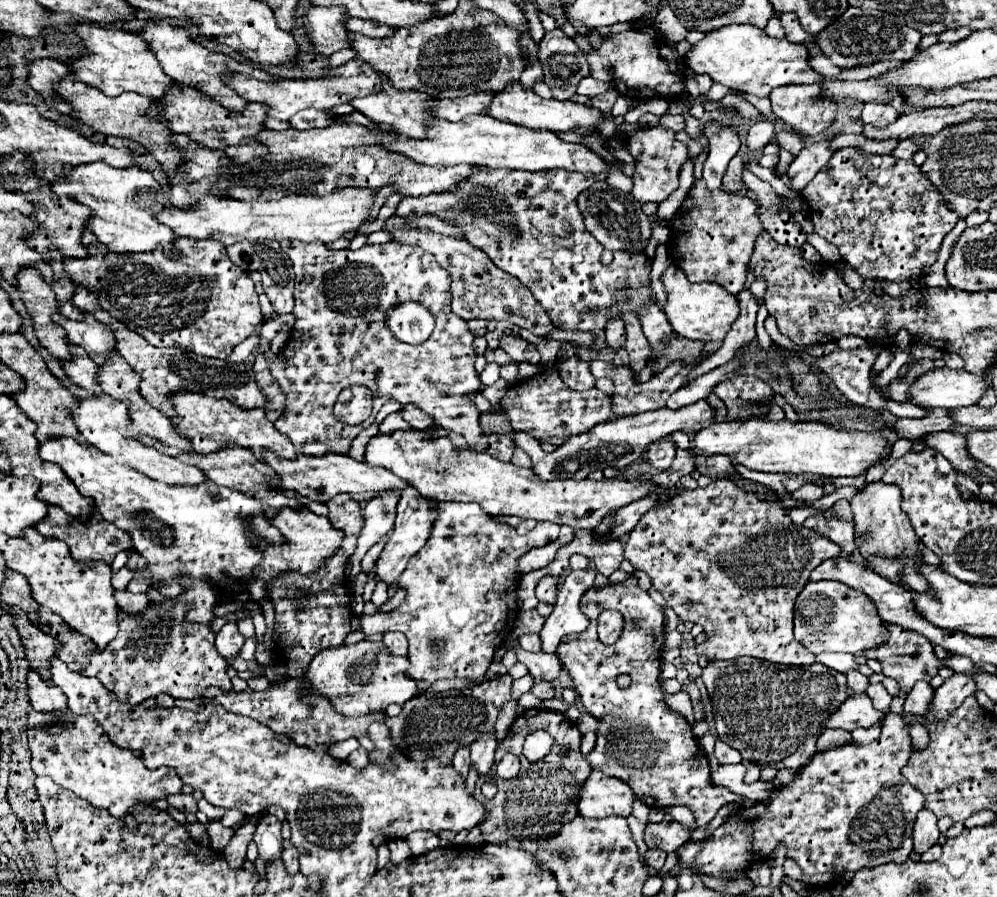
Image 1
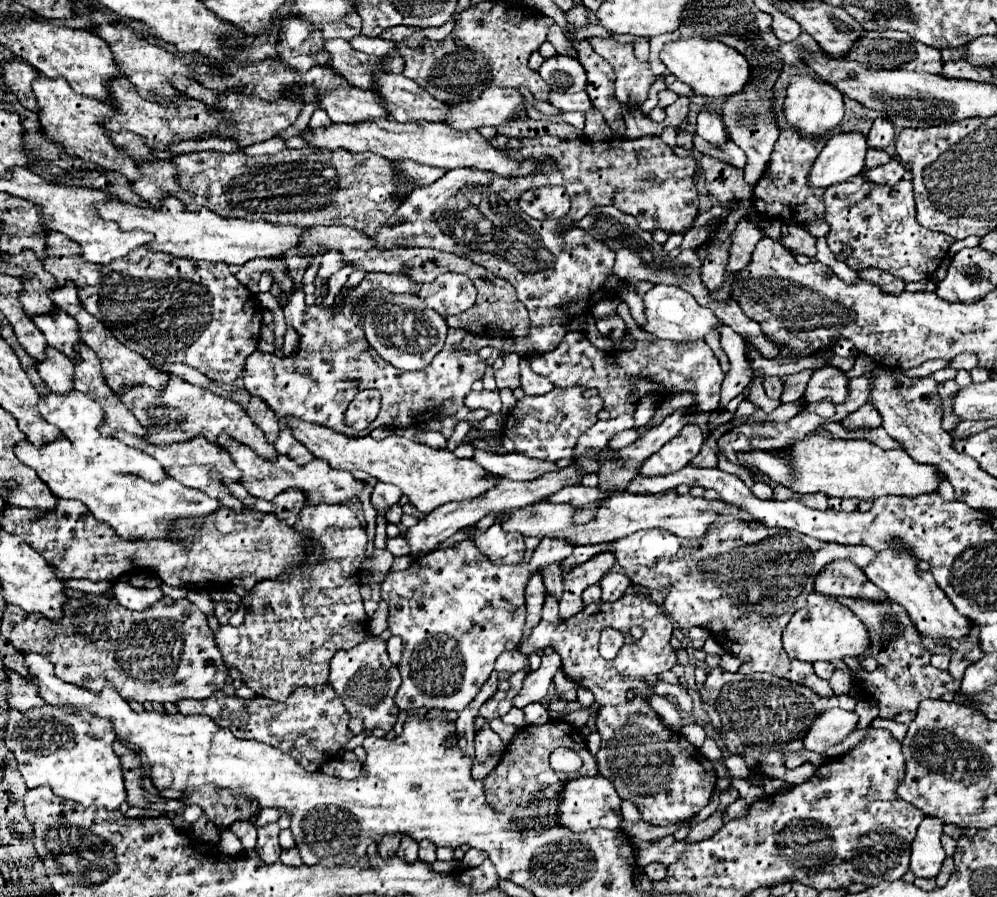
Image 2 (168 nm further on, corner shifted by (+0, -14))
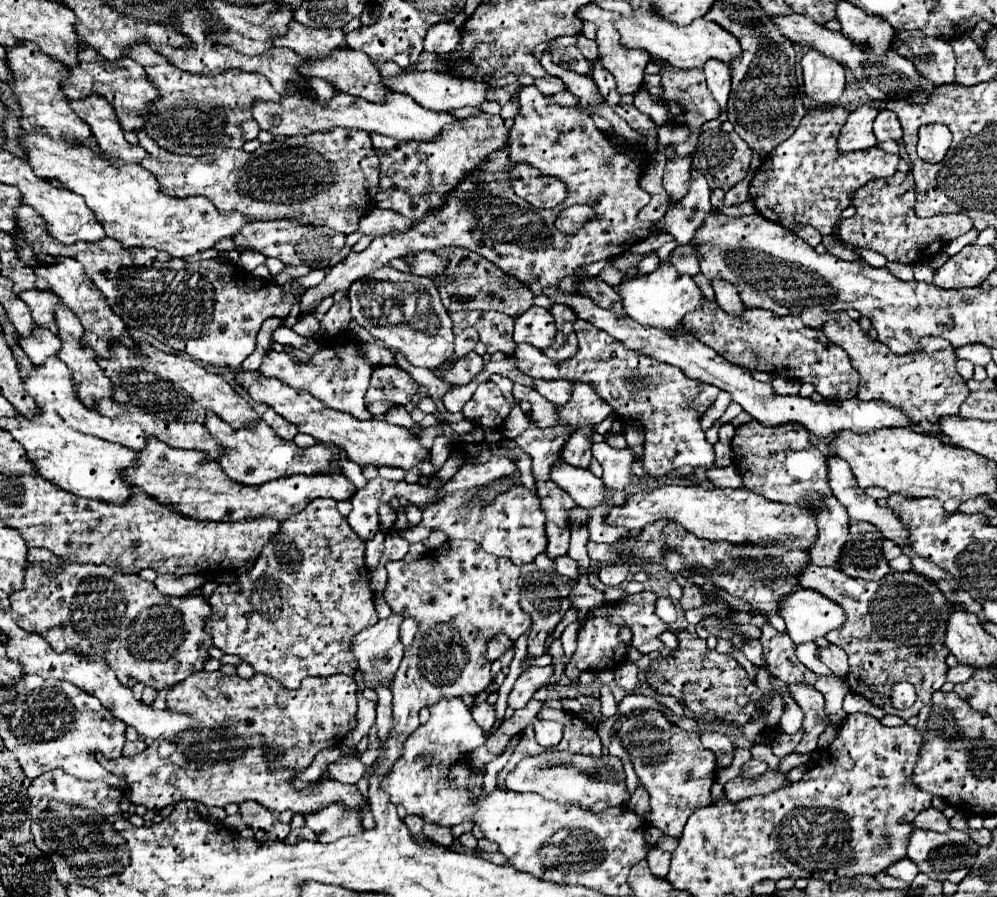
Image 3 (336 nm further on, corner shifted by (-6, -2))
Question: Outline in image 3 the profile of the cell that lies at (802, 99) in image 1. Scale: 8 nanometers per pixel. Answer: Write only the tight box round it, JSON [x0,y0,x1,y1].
[802,50,846,106]

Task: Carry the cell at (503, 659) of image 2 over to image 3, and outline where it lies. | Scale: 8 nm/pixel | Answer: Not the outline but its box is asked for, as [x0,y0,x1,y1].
[486,636,512,660]

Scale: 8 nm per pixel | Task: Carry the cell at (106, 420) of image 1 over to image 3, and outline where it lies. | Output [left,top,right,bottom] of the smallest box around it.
[24,358,148,450]

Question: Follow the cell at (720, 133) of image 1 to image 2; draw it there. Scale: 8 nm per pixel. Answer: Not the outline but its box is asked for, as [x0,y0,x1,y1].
[696,106,728,148]

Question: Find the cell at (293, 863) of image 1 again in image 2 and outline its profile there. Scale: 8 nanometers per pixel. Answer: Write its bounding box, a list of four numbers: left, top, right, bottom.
[280,848,302,866]

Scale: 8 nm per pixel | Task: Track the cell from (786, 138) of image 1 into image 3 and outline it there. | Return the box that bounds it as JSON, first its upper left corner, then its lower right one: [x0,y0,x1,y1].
[750,106,900,234]

